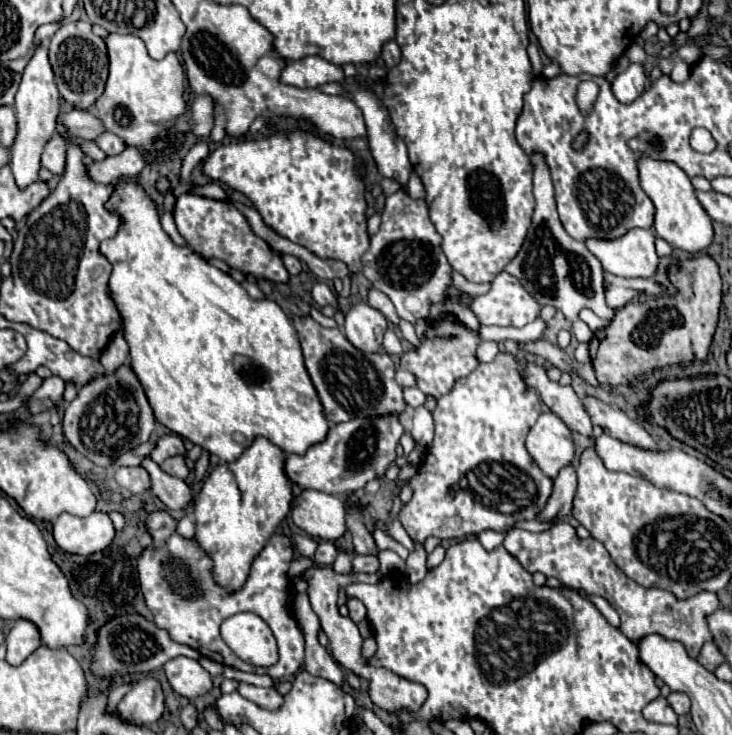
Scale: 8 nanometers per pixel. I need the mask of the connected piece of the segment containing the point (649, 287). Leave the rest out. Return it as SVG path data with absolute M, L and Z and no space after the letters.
M605 273L605 281L609 281L607 287L607 307L609 309L619 309L625 303L633 301L641 293L645 295L661 295L665 291L663 283L657 283L655 279L621 279L615 275Z

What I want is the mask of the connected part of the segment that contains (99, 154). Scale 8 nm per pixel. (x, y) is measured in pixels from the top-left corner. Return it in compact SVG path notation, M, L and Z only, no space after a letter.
M83 141L81 147L83 147L83 151L85 151L89 157L93 157L95 161L103 161L103 159L107 159L107 155L95 145L95 141Z

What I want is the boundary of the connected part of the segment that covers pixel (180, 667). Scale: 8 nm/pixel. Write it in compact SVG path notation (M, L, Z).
M175 657L165 663L165 675L171 687L189 699L205 695L213 689L213 677L195 659L189 657Z

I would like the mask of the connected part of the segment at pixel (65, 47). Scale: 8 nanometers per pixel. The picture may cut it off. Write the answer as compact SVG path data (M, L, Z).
M75 21L61 25L49 43L49 63L55 73L59 93L77 109L89 109L103 93L107 81L107 49L105 41L91 31L91 23Z

